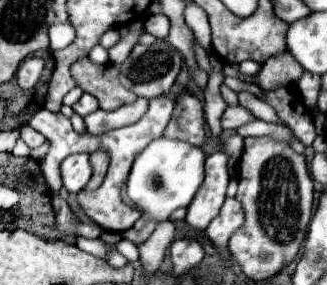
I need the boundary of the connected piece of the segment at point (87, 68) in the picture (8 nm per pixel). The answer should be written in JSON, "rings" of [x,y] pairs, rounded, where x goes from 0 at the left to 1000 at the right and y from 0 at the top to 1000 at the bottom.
{"rings":[[[251,200],[220,221],[220,270],[251,319],[306,354],[306,382],[318,389],[349,389],[355,375],[416,347],[416,333],[361,284],[361,235],[349,221],[294,228],[269,200]]]}

